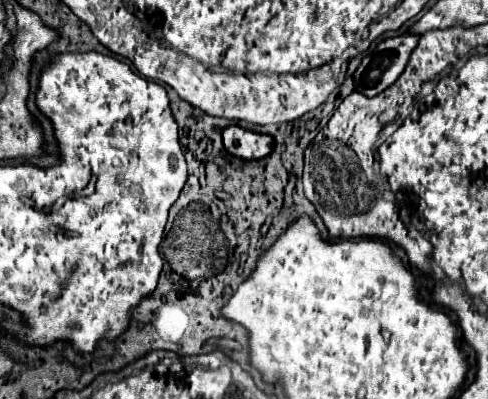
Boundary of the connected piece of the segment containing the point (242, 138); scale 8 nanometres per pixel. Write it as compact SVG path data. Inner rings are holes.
M237 125L227 127L223 131L223 143L231 155L245 159L245 161L267 157L275 145L271 135L253 133L253 131L247 131L243 127L237 127Z

